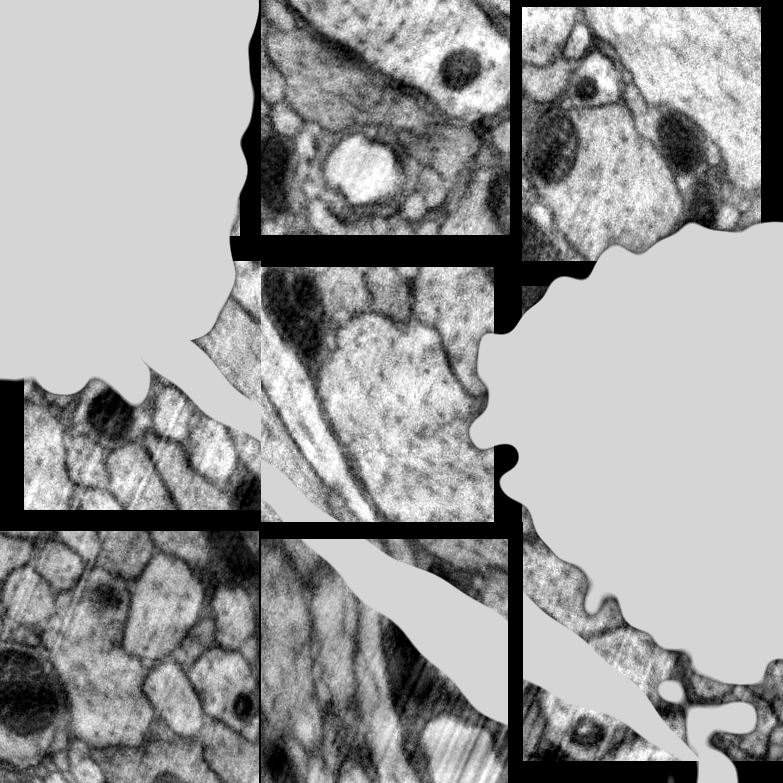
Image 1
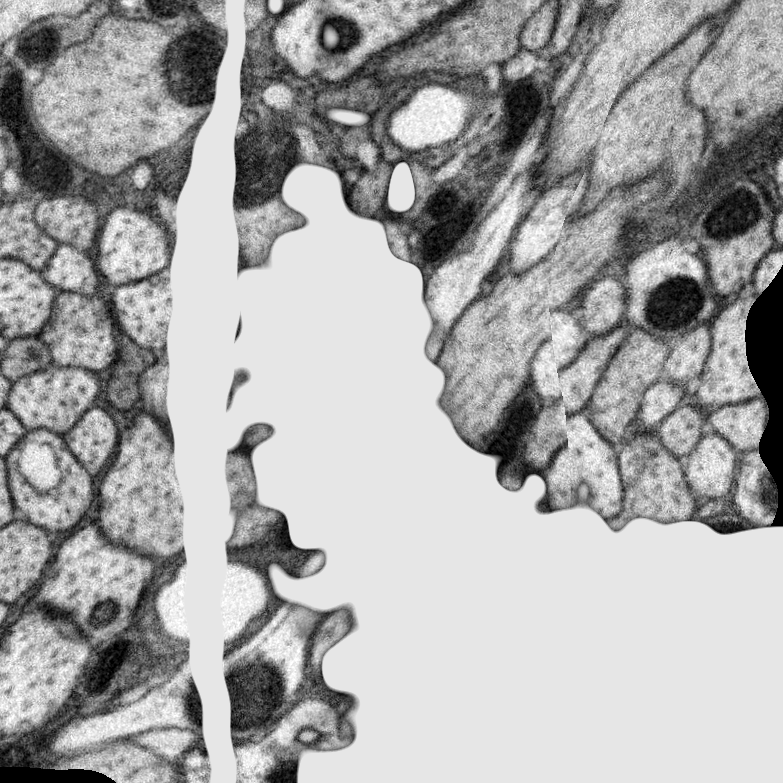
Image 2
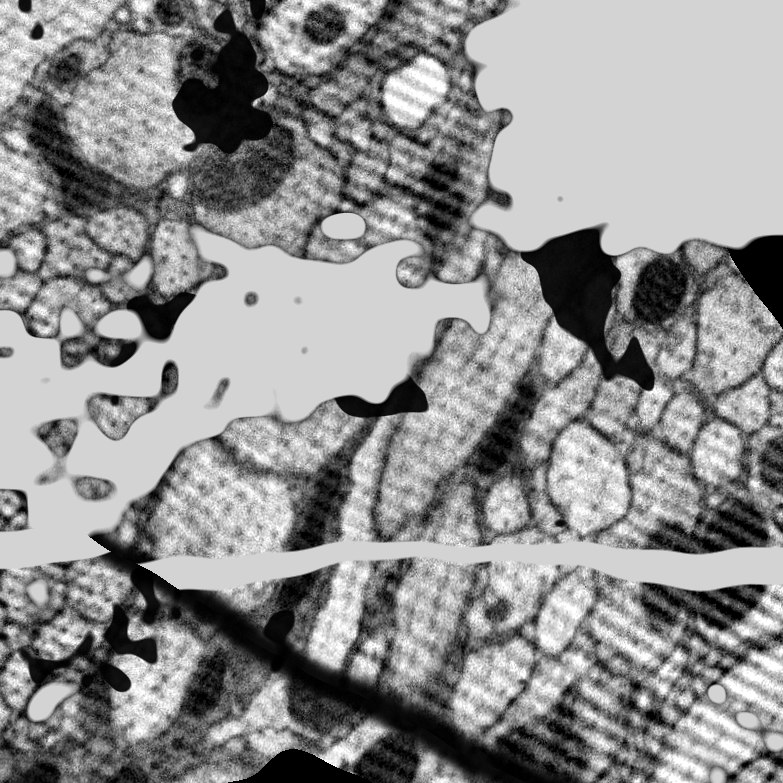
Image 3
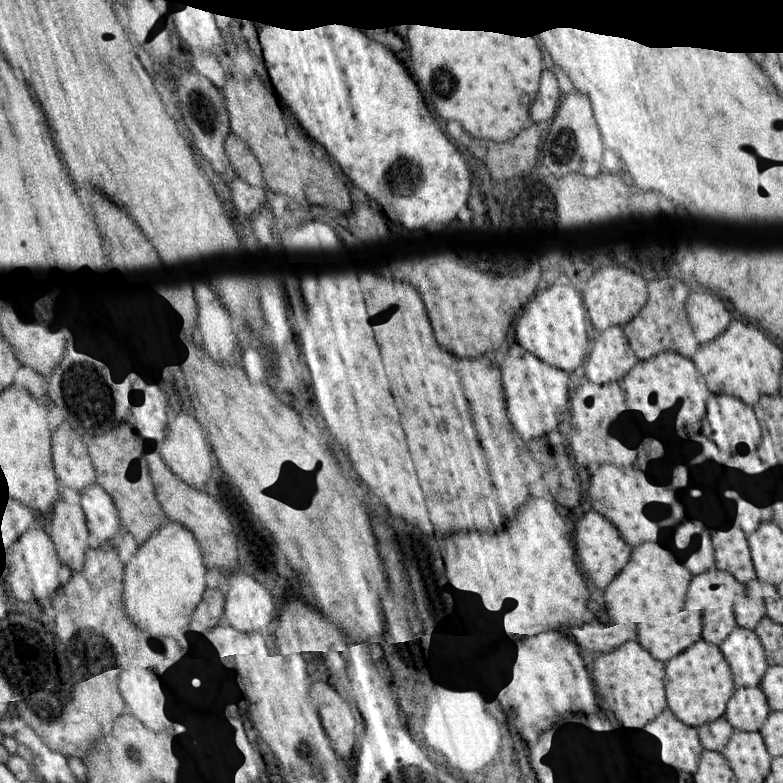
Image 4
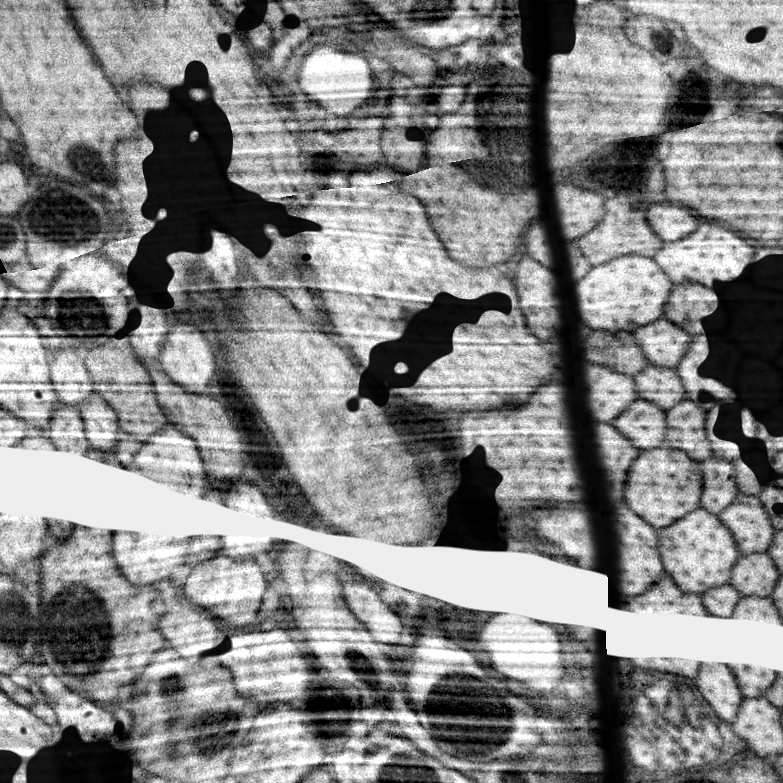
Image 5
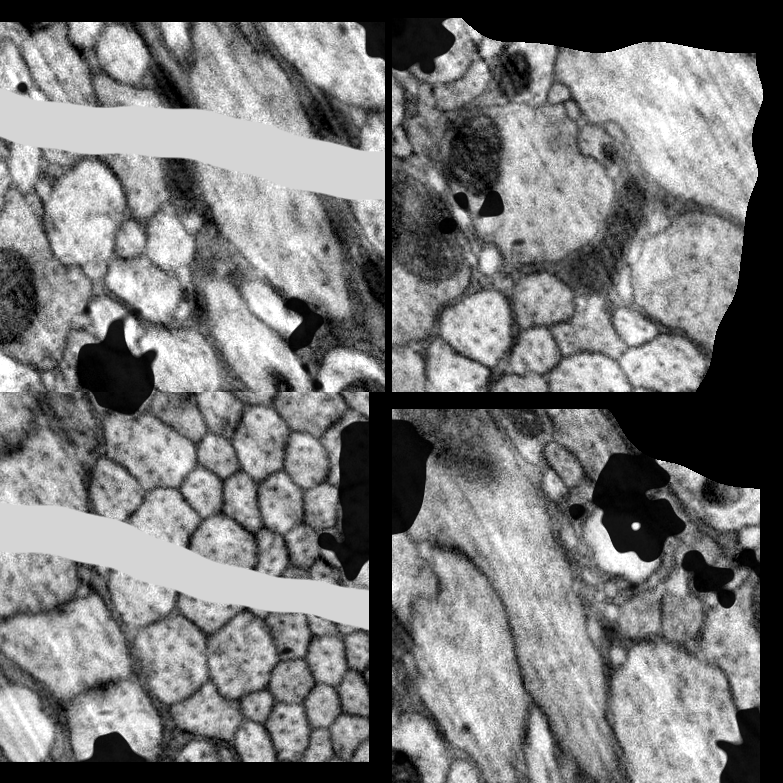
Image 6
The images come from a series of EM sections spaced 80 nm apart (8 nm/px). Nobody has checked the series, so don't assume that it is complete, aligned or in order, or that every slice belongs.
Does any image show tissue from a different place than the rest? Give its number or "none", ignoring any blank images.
none

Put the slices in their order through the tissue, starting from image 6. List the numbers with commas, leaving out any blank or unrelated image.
6, 5, 4, 3, 2, 1

